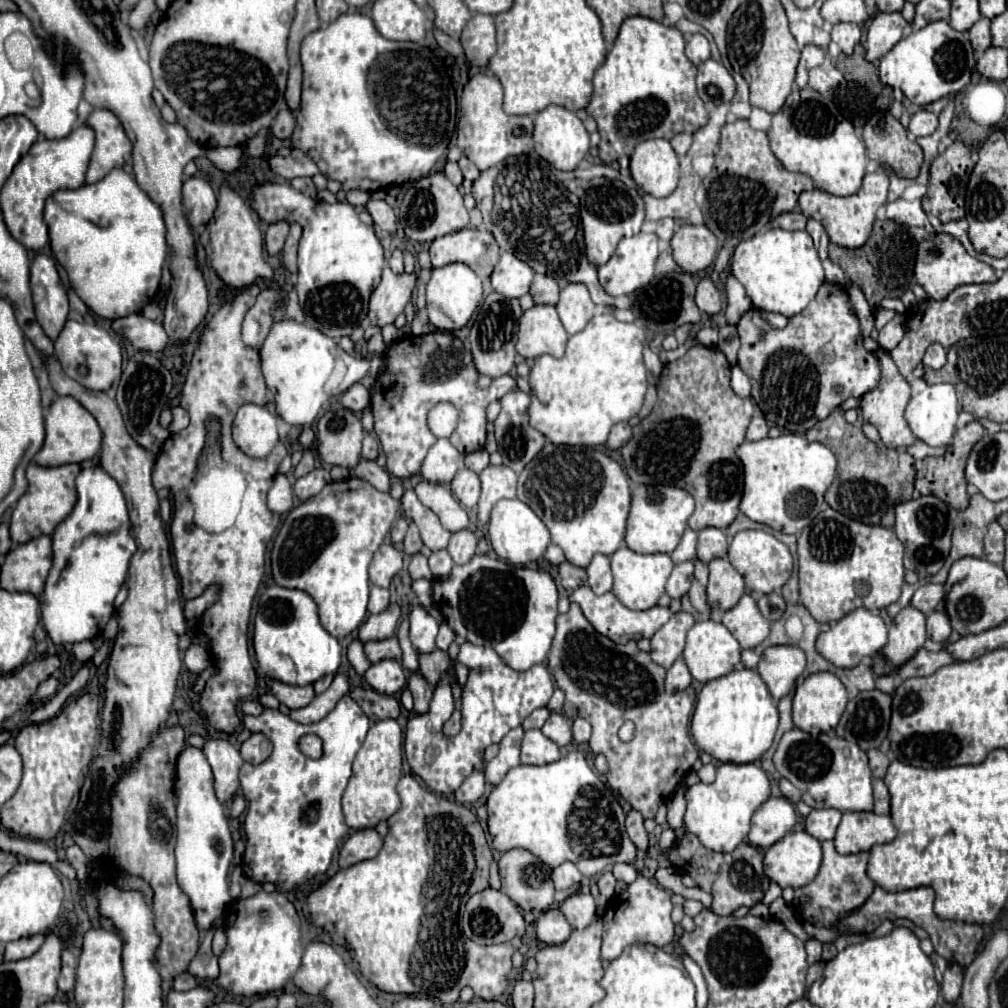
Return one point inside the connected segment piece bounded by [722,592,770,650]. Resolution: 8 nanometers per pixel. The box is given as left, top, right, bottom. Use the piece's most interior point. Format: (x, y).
(748, 626)

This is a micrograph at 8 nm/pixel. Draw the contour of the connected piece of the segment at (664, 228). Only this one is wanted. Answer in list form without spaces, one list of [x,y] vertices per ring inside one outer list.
[[[664,218],[658,222],[658,228],[656,228],[656,234],[662,238],[662,240],[670,240],[674,236],[674,230],[676,230],[676,222],[672,218]]]

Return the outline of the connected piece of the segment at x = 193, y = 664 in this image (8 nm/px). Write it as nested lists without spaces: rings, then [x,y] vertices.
[[[190,644],[190,648],[184,654],[184,666],[192,672],[192,674],[200,674],[206,666],[210,666],[210,656],[208,652],[198,646],[198,644]]]

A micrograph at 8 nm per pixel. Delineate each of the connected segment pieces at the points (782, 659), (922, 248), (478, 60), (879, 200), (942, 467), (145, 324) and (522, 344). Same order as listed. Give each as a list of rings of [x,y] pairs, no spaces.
[[[770,646],[758,662],[758,674],[766,682],[774,702],[784,698],[806,668],[806,656],[796,646]]]
[[[936,234],[932,240],[924,240],[918,246],[918,256],[916,256],[916,268],[914,276],[918,284],[926,290],[926,294],[934,300],[944,300],[954,288],[964,286],[964,284],[976,284],[976,282],[996,282],[994,268],[988,266],[986,262],[970,256],[960,240],[948,236],[948,234]]]
[[[474,14],[462,30],[462,48],[470,64],[484,68],[496,52],[494,18],[488,14]]]
[[[878,170],[878,172],[866,174],[862,188],[852,196],[840,198],[840,196],[822,192],[822,190],[810,190],[810,192],[800,194],[798,206],[800,206],[802,214],[824,224],[824,228],[830,236],[830,242],[844,246],[844,248],[860,248],[866,244],[866,240],[872,232],[872,224],[876,220],[876,210],[882,204],[886,204],[886,196],[888,196],[888,174],[884,170]]]
[[[970,422],[968,426],[964,426],[962,430],[956,432],[952,446],[948,448],[948,452],[944,456],[938,458],[926,458],[924,460],[924,474],[922,478],[918,478],[916,488],[922,494],[934,494],[936,498],[944,500],[948,506],[956,508],[956,510],[964,510],[968,508],[968,492],[966,492],[966,478],[964,478],[964,466],[968,460],[968,454],[972,450],[972,446],[984,436],[984,426],[980,422]]]
[[[130,314],[112,320],[112,330],[128,338],[136,350],[158,352],[164,350],[168,344],[168,334],[164,332],[162,324],[152,322],[140,314]]]
[[[534,306],[520,318],[516,350],[526,360],[534,360],[542,354],[562,358],[566,342],[568,334],[554,306]]]

